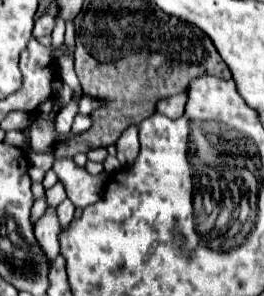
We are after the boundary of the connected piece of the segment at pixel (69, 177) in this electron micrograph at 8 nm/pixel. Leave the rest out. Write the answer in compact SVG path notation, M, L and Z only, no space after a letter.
M71 158L55 160L53 170L63 182L67 198L75 204L75 208L85 208L103 198L105 174L91 176L83 166L77 166Z

